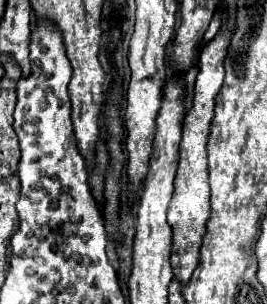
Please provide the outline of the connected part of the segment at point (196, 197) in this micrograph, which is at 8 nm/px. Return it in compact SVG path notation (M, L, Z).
M233 18L219 30L219 34L201 50L199 56L199 74L195 80L195 96L193 106L183 120L183 140L179 146L179 166L175 174L175 190L167 210L167 222L173 228L173 244L171 244L171 266L173 278L181 282L181 286L189 284L189 278L199 262L199 248L205 234L205 222L209 218L209 182L205 170L205 144L209 136L209 122L213 118L215 96L223 84L223 60L225 60L225 46L229 44L229 34L233 32Z

